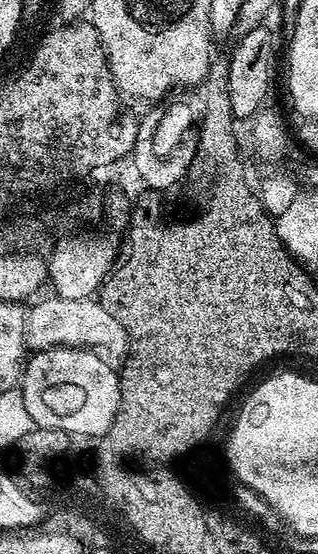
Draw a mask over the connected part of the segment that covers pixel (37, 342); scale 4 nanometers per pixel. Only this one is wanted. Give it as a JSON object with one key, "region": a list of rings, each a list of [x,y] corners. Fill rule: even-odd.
{"region":[[[54,294],[48,296],[46,300],[38,299],[38,304],[33,309],[30,307],[25,314],[25,347],[30,353],[42,352],[48,348],[92,348],[100,350],[109,364],[117,366],[124,361],[129,351],[129,339],[118,320],[108,310],[103,310],[100,299],[66,299]]]}

